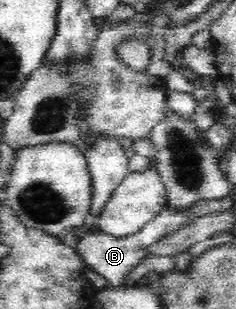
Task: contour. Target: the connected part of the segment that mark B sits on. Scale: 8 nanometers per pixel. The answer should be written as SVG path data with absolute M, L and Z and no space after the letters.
M164 208L160 213L150 219L146 225L142 225L137 233L128 236L114 236L108 233L93 233L79 239L76 245L78 255L87 263L88 269L95 271L106 279L106 288L119 288L126 275L130 273L147 256L147 252L154 243L175 233L178 228L188 223L188 216L180 214L170 208Z

